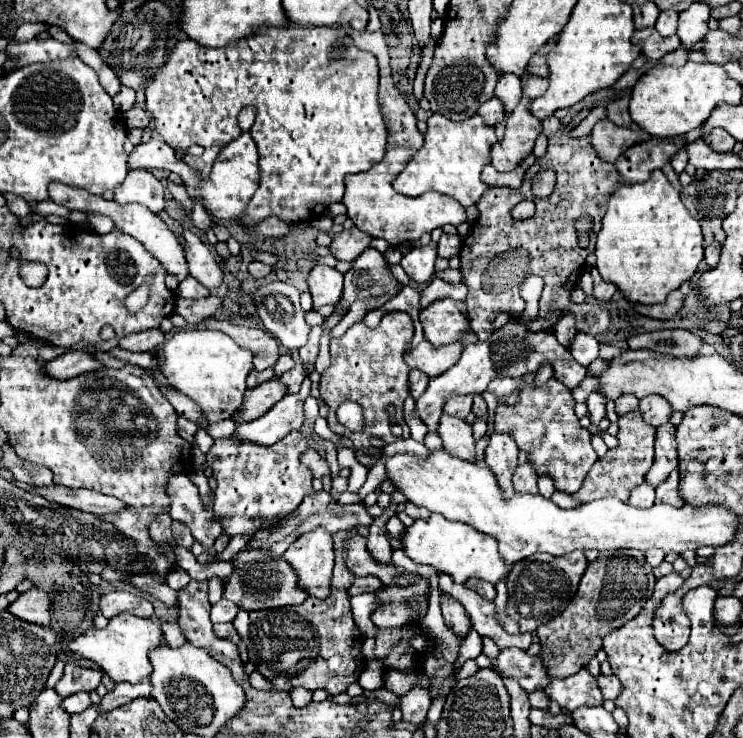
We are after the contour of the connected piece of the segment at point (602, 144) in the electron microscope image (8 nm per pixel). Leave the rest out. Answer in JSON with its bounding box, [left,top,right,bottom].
[590,119,650,163]

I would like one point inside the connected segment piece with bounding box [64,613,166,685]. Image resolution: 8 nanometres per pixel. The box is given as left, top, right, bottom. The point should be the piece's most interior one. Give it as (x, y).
(121, 649)

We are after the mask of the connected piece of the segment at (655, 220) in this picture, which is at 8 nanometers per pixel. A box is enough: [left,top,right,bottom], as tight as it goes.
[596,169,704,303]

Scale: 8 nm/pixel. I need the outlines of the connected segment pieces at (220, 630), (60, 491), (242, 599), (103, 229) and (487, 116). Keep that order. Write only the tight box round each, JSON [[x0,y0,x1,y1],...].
[[213,623,240,645],[34,485,124,515],[224,547,308,611],[86,213,114,233],[478,97,504,127]]

